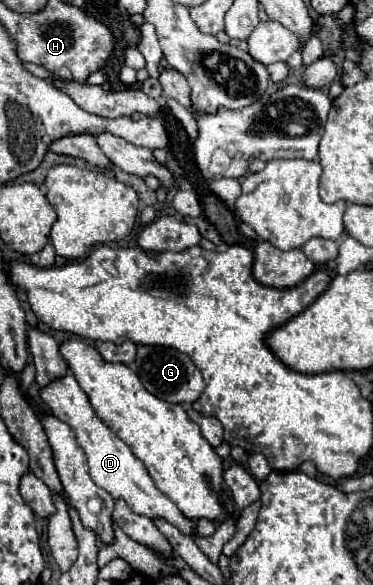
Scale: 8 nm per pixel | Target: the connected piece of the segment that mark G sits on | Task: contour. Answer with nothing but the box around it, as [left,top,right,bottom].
[130,346,204,404]

